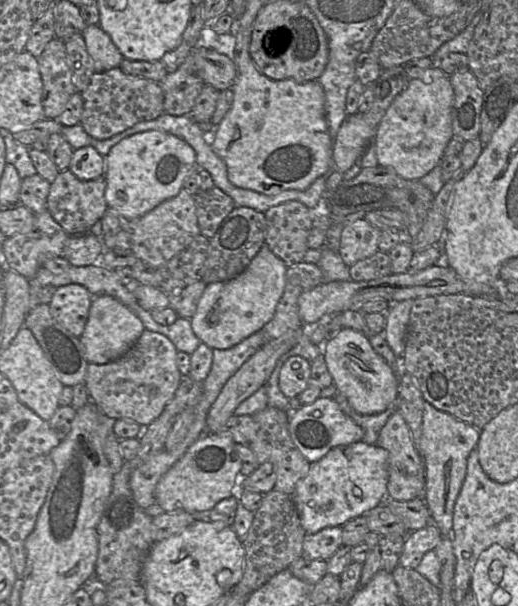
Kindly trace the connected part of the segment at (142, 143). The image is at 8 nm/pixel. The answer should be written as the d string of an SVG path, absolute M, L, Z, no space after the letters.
M149 130L128 136L104 156L106 204L124 220L139 218L177 195L186 176L197 167L194 150L172 134Z

